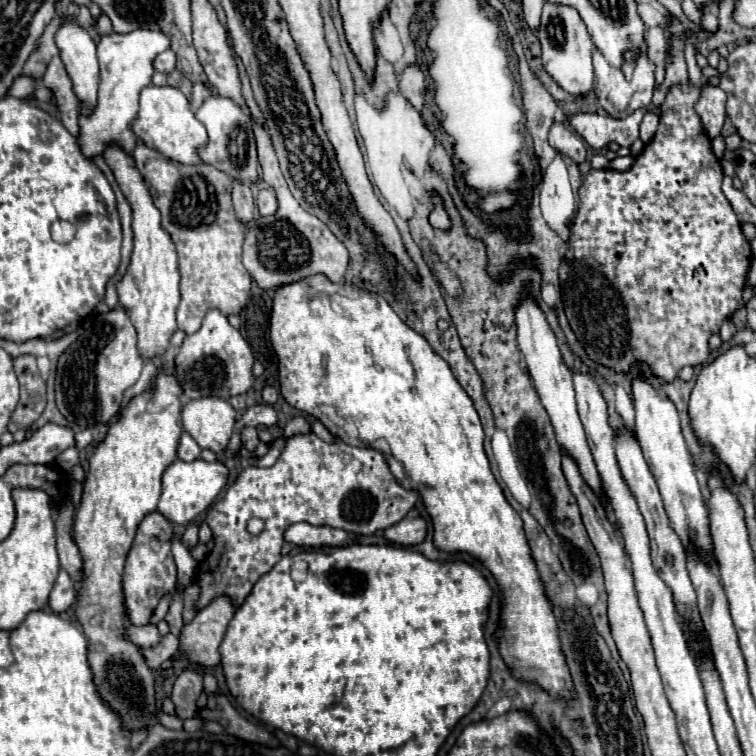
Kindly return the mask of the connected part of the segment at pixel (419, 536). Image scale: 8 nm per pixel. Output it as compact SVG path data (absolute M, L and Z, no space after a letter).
M420 516L404 518L402 522L390 526L384 532L384 536L386 536L386 540L390 540L392 544L398 544L398 546L416 546L426 536L426 522Z

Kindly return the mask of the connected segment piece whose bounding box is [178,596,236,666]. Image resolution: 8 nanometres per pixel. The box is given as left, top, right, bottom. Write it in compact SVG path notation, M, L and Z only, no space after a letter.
M220 596L202 608L190 624L184 624L178 636L182 656L198 666L216 666L220 662L218 646L234 612L236 608L226 596Z

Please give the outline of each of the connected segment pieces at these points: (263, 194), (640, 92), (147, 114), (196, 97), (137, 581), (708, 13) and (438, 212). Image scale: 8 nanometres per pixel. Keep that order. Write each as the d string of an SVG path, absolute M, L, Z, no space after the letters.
M262 188L256 204L262 216L270 216L272 212L276 212L276 194L272 192L272 188Z
M594 50L594 74L596 74L594 90L596 90L598 102L600 102L600 106L602 106L612 118L626 118L626 116L630 116L634 110L638 110L638 108L648 108L648 106L650 106L652 92L654 92L654 64L648 60L646 54L640 54L640 56L638 56L638 64L636 64L634 76L632 76L632 80L628 82L618 68L610 66L610 64L604 60L604 56L600 54L600 50Z
M172 86L144 88L140 92L140 112L132 124L132 130L148 148L158 150L172 162L202 164L202 160L198 156L198 148L208 144L208 134L206 134L204 124L200 120L196 120L192 108L190 108L190 102L178 88L172 88Z
M196 82L196 84L194 84L194 90L192 90L192 108L194 108L194 110L200 108L200 104L202 104L208 96L210 96L208 86L202 84L202 82Z
M160 512L148 514L138 526L138 532L124 568L124 600L128 608L128 618L134 626L148 624L158 600L166 592L174 592L176 564L170 552L170 536L172 536L172 526Z
M702 6L700 12L702 12L702 16L700 16L702 28L708 30L708 32L714 32L718 28L718 18L716 18L716 14L712 14L712 8L710 6Z
M434 196L434 210L432 210L432 216L430 216L432 224L436 224L436 228L448 228L448 214L444 212L440 200L436 200Z

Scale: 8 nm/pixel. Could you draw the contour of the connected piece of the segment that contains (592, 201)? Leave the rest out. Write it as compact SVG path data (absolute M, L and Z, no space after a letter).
M672 86L672 90L666 96L666 102L662 104L658 132L656 132L654 140L644 146L642 154L634 158L632 168L628 168L626 172L618 172L618 170L610 170L610 168L588 172L588 176L584 178L584 182L580 186L580 208L574 218L574 224L572 224L572 234L568 240L568 254L564 256L564 262L560 264L560 270L558 270L566 318L570 322L572 332L576 334L578 342L586 350L588 358L592 362L602 364L616 372L630 372L630 368L634 364L646 364L650 374L656 378L662 378L664 382L672 382L684 366L698 366L708 360L708 356L710 356L708 338L712 334L718 334L722 322L732 318L734 312L744 306L742 292L744 292L746 274L748 274L748 268L752 262L750 242L744 238L744 234L740 230L740 222L738 222L736 214L732 212L732 206L720 188L722 178L724 178L722 166L720 166L718 158L714 156L714 152L710 148L710 138L706 136L700 116L694 110L694 104L698 102L698 98L700 98L700 90L694 86L690 88L690 92L682 92L680 86Z

